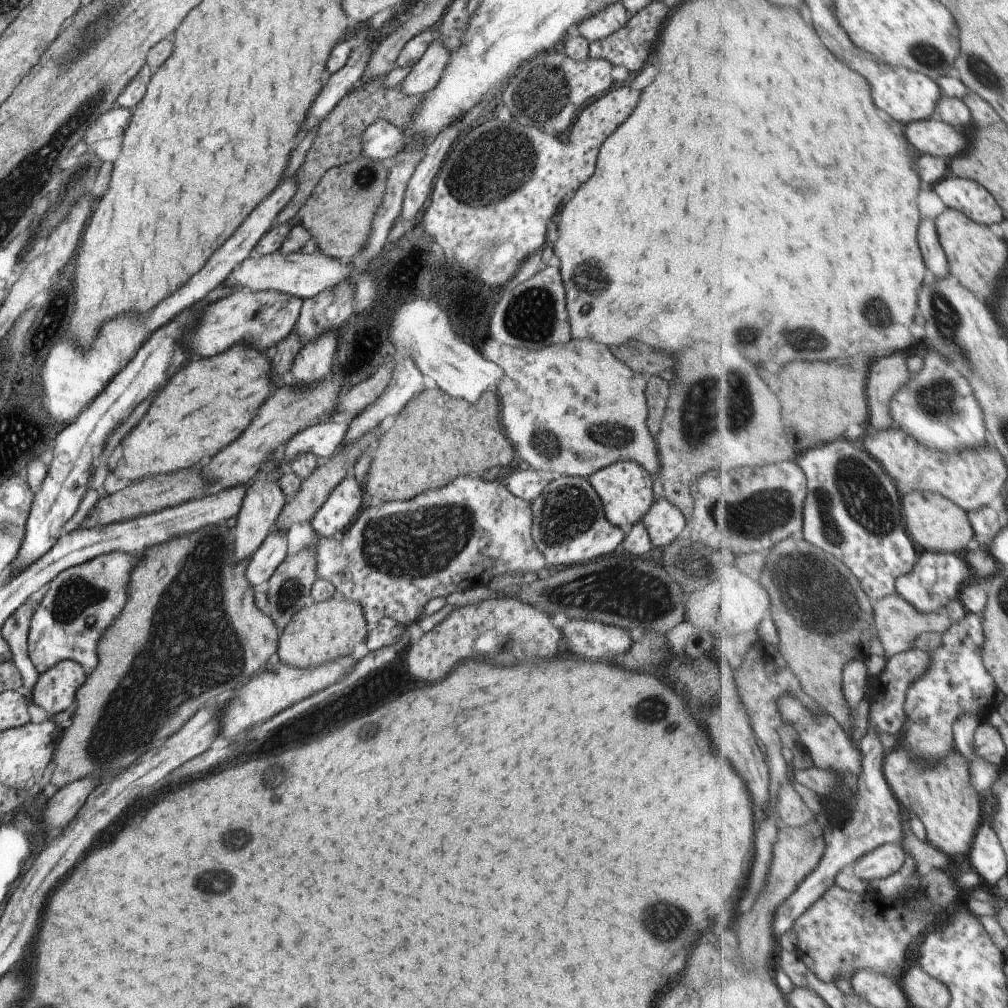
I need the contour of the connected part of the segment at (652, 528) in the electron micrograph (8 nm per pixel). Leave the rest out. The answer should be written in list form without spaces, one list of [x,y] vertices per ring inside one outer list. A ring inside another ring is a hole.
[[[665,498],[653,502],[641,517],[650,546],[662,548],[677,536],[686,534],[686,522],[680,510]]]

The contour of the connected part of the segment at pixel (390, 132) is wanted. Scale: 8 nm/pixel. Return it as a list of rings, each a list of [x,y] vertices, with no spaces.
[[[375,120],[361,134],[361,156],[373,160],[393,159],[405,148],[405,140],[407,136],[399,127]]]

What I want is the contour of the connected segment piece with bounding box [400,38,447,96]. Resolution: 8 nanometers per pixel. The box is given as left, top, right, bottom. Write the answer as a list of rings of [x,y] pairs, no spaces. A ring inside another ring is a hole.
[[[435,38],[429,43],[421,58],[412,64],[409,74],[401,80],[401,92],[405,96],[417,96],[431,90],[437,84],[445,62],[447,49],[439,38]]]

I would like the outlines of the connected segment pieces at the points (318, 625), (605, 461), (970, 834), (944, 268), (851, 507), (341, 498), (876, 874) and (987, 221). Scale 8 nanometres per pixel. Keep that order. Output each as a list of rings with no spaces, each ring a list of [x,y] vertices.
[[[328,599],[301,608],[287,622],[278,636],[276,654],[279,662],[295,668],[310,668],[349,655],[368,634],[362,607],[354,601]]]
[[[488,338],[479,347],[481,356],[501,368],[501,378],[497,396],[500,403],[500,424],[507,440],[515,452],[516,460],[533,462],[531,438],[537,436],[537,456],[541,454],[543,464],[538,469],[567,477],[586,479],[597,470],[617,461],[635,461],[651,476],[660,475],[656,443],[647,426],[647,400],[645,386],[649,378],[633,374],[627,366],[617,362],[605,346],[589,338],[569,339],[561,344],[553,344],[529,350],[525,346],[505,346]]]
[[[955,746],[948,758],[935,762],[935,768],[923,768],[909,750],[899,748],[888,753],[884,773],[903,808],[911,810],[923,822],[930,845],[949,856],[961,856],[972,849],[983,824],[983,800],[973,786],[971,760]]]
[[[923,218],[919,226],[919,244],[929,266],[931,277],[934,280],[945,280],[952,275],[949,260],[943,246],[941,246],[936,227],[936,219]]]
[[[839,439],[825,446],[815,446],[813,450],[799,451],[796,463],[808,478],[808,497],[804,506],[803,540],[839,558],[853,574],[860,578],[865,592],[874,601],[881,600],[897,592],[897,579],[905,576],[917,566],[923,550],[913,540],[903,518],[902,492],[894,478],[889,476],[885,466],[866,449],[851,444],[847,439]]]
[[[350,471],[315,512],[309,521],[310,528],[318,537],[331,538],[337,532],[342,533],[355,518],[359,504],[361,504],[361,490]]]
[[[887,843],[876,848],[853,865],[853,874],[856,876],[854,886],[856,882],[881,880],[899,872],[905,864],[905,858],[905,850],[898,844]]]
[[[949,176],[933,189],[945,207],[960,210],[975,222],[997,228],[1004,220],[1000,203],[980,182]]]

